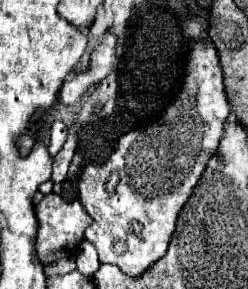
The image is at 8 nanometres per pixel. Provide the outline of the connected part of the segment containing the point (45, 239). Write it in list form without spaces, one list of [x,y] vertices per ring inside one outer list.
[[[52,193],[46,195],[38,205],[36,205],[36,217],[38,217],[38,237],[36,237],[36,253],[38,259],[48,265],[54,261],[54,253],[58,251],[66,251],[68,255],[74,253],[74,247],[78,247],[78,243],[84,237],[84,229],[90,225],[90,215],[86,213],[86,209],[80,205],[78,199],[74,201],[66,201],[60,195]]]

